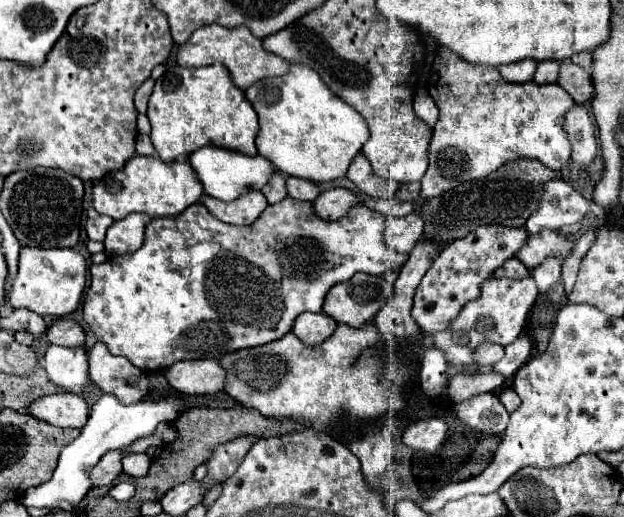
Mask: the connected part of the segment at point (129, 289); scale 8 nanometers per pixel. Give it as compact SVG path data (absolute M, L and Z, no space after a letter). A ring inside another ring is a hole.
M289 196L285 200L273 204L273 206L267 206L263 210L263 214L251 226L231 226L231 224L225 224L225 222L219 222L217 218L213 218L207 212L207 208L203 204L193 204L175 218L155 218L155 220L151 220L149 226L147 226L147 232L145 232L145 242L139 250L135 250L131 254L125 254L125 256L111 256L111 258L107 258L107 262L103 262L99 266L97 264L91 266L91 284L89 284L89 290L85 294L85 302L83 302L83 316L85 316L85 322L89 324L89 328L93 330L93 334L97 336L97 340L103 340L103 344L107 346L107 350L111 354L121 354L121 356L129 358L131 364L137 366L143 372L163 370L163 368L169 368L173 362L179 362L179 360L195 360L195 358L215 358L215 360L219 360L227 352L241 350L241 348L251 348L251 346L261 346L261 344L269 344L273 340L279 340L281 336L285 336L291 330L295 318L301 312L319 312L321 310L325 294L333 284L345 282L357 272L379 276L379 274L387 272L387 264L389 264L389 270L401 266L407 260L407 256L397 254L397 252L387 248L387 244L383 240L383 224L385 224L383 214L379 214L375 210L369 210L367 206L353 208L347 218L326 222L316 215L311 202L297 202ZM199 242L217 244L217 254L207 262L203 262L199 266L193 266L193 272L189 276L185 276L185 274L181 274L181 270L189 266L189 260L191 260L189 246L199 244Z

